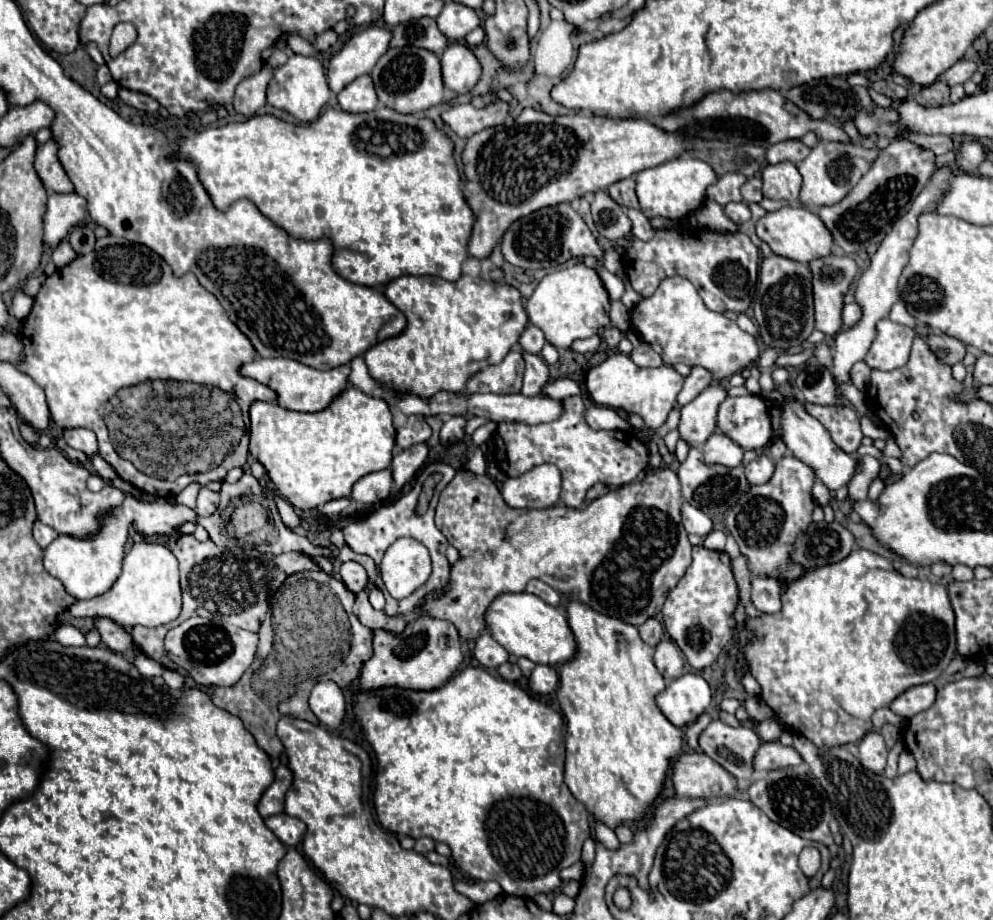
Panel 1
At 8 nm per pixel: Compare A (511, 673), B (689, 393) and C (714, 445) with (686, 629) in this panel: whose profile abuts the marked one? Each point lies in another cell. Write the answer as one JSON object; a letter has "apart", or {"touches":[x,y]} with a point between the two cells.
{"A":"apart","B":"apart","C":"apart"}

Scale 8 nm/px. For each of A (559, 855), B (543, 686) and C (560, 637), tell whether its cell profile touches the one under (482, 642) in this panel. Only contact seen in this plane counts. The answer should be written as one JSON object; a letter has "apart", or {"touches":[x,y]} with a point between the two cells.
{"A":{"touches":[485,667]},"B":"apart","C":{"touches":[497,641]}}

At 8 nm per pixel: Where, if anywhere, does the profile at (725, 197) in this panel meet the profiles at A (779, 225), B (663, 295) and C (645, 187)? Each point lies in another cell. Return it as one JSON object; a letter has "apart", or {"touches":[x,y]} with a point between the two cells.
{"A":"apart","B":"apart","C":{"touches":[709,185]}}

